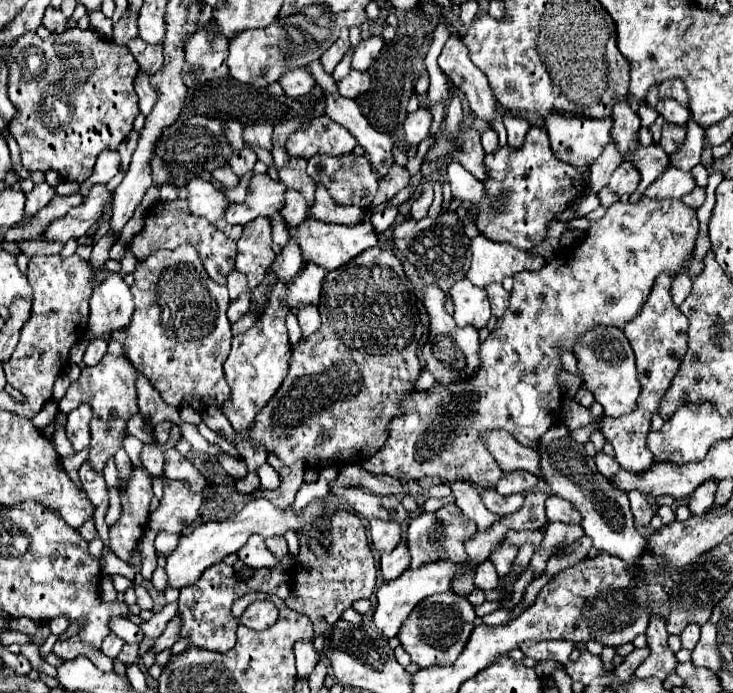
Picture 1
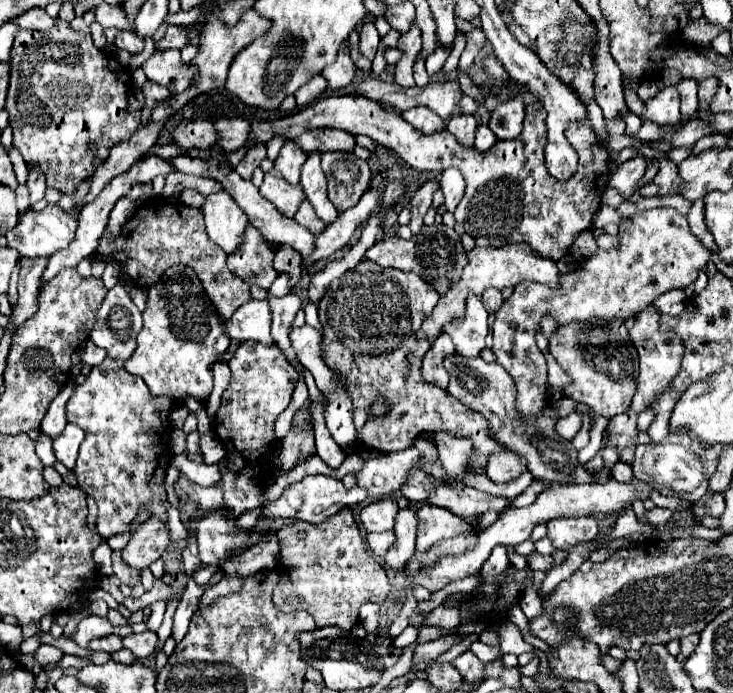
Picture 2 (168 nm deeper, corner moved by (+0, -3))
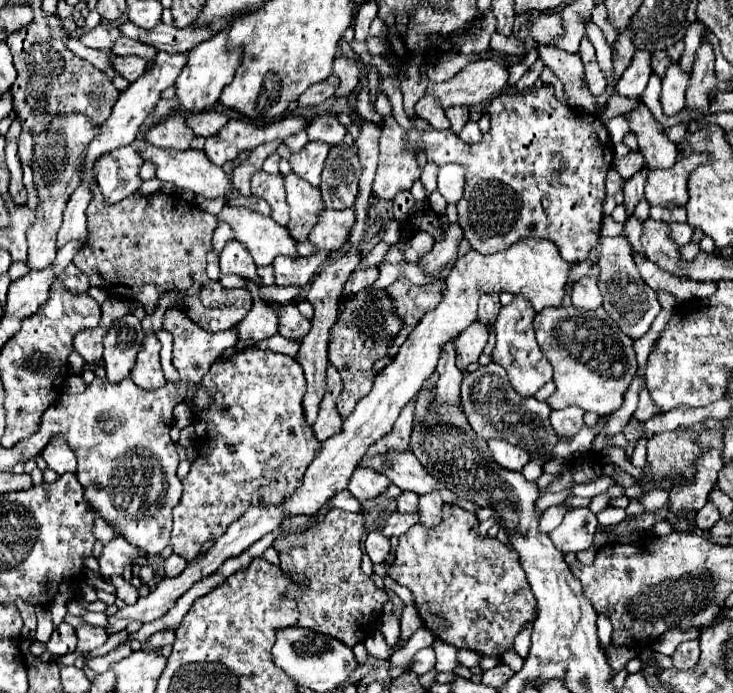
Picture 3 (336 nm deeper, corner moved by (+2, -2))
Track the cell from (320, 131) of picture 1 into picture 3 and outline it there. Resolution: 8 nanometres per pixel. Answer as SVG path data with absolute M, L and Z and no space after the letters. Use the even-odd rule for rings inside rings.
M321 111L307 125L307 135L311 141L319 139L329 145L339 145L347 133L347 129L339 123L337 111Z

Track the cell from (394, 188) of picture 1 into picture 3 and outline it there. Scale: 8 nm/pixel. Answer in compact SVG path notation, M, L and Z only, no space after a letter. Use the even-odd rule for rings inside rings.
M319 251L317 255L313 257L299 257L299 259L291 259L291 257L275 257L273 261L273 271L275 271L275 285L279 287L285 287L285 285L299 285L299 287L305 287L315 271L327 261L329 253L327 251Z

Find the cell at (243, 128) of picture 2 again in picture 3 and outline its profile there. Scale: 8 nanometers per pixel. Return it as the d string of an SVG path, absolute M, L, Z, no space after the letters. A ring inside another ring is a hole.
M205 111L205 113L197 113L197 115L189 115L185 121L187 121L187 127L191 127L191 131L197 137L211 137L229 121L229 117L223 113Z

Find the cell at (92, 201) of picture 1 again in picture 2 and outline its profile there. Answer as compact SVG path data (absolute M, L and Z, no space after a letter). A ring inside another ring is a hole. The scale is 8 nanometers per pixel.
M49 204L45 210L41 212L35 212L35 210L27 210L21 218L21 222L9 230L5 236L7 236L7 242L11 248L19 250L21 256L29 256L29 258L49 258L53 256L57 250L63 250L69 246L69 242L73 240L75 232L77 232L77 224L79 224L79 218L75 214L69 214L67 210L63 210L61 206L57 204Z

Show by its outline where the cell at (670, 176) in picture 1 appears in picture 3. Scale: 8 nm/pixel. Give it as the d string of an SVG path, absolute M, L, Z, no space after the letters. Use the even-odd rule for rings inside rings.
M639 99L639 105L627 113L629 129L637 135L637 145L647 159L649 169L667 169L677 161L677 145L665 135L665 127L655 121L653 113Z

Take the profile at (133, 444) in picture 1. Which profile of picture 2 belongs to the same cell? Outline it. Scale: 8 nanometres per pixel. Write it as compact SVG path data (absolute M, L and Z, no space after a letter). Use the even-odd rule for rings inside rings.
M169 501L165 502L165 507L168 514L169 536L172 543L178 543L187 539L188 531L180 520L180 513L177 508L172 507Z

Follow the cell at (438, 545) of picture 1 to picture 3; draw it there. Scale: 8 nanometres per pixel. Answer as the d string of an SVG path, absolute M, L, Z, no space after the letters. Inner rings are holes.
M437 491L421 495L419 505L417 505L417 511L421 513L421 523L423 525L439 525L441 507L443 507L443 499L441 499L441 495Z

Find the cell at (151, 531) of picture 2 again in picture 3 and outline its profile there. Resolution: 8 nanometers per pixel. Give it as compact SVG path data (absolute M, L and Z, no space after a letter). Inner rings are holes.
M121 537L111 539L109 543L105 543L101 555L99 555L99 575L103 579L113 577L113 575L121 575L125 565L133 563L133 559L137 559L137 549L127 543Z

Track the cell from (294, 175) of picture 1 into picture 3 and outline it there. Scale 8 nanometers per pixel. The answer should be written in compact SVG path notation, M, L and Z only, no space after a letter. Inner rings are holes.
M299 131L299 133L291 135L291 137L287 137L285 145L291 149L291 153L295 153L295 151L301 151L307 141L309 141L309 139L307 139L307 133L305 133L305 131Z

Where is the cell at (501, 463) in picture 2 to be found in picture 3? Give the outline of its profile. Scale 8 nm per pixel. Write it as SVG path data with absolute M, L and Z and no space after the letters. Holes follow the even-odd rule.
M489 439L489 449L495 457L495 461L505 467L505 469L511 469L511 471L521 471L523 465L529 461L529 455L523 453L523 449L517 451L515 445L507 443L507 441L501 441L501 439Z

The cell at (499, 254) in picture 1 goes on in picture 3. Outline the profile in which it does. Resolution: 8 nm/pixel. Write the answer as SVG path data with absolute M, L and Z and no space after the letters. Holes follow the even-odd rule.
M521 239L509 249L495 255L481 255L469 251L465 257L461 257L455 263L451 275L447 277L447 289L443 293L443 301L439 303L439 307L429 311L419 321L419 325L403 343L399 357L395 357L395 361L387 369L383 369L383 373L379 373L371 393L365 395L357 403L355 411L343 421L341 433L329 437L323 443L323 449L307 467L299 487L283 499L283 521L297 515L317 515L317 511L331 497L335 497L339 491L347 487L347 481L351 479L351 473L357 469L361 457L367 453L367 447L377 443L393 429L393 423L399 417L403 405L419 393L423 381L427 381L435 371L439 361L439 347L443 345L443 341L451 341L477 319L477 301L483 293L507 291L513 295L523 295L539 313L543 307L549 305L561 307L569 271L571 263L567 263L559 255L559 249L547 239Z

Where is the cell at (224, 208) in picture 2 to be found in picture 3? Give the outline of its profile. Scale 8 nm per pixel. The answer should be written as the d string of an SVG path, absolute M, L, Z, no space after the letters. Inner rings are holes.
M225 205L225 209L217 217L219 221L231 225L231 229L235 231L235 239L249 249L255 265L271 265L277 255L299 257L289 231L281 225L275 225L271 217L231 205Z

